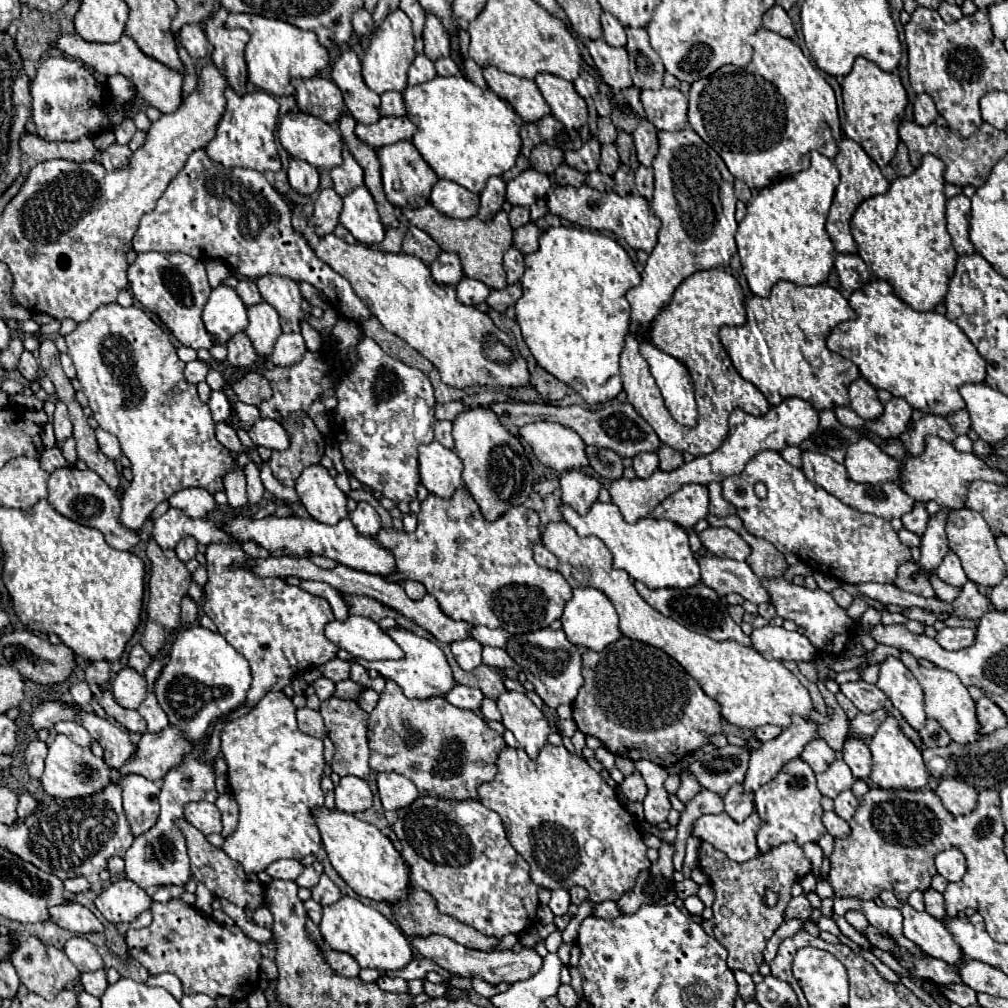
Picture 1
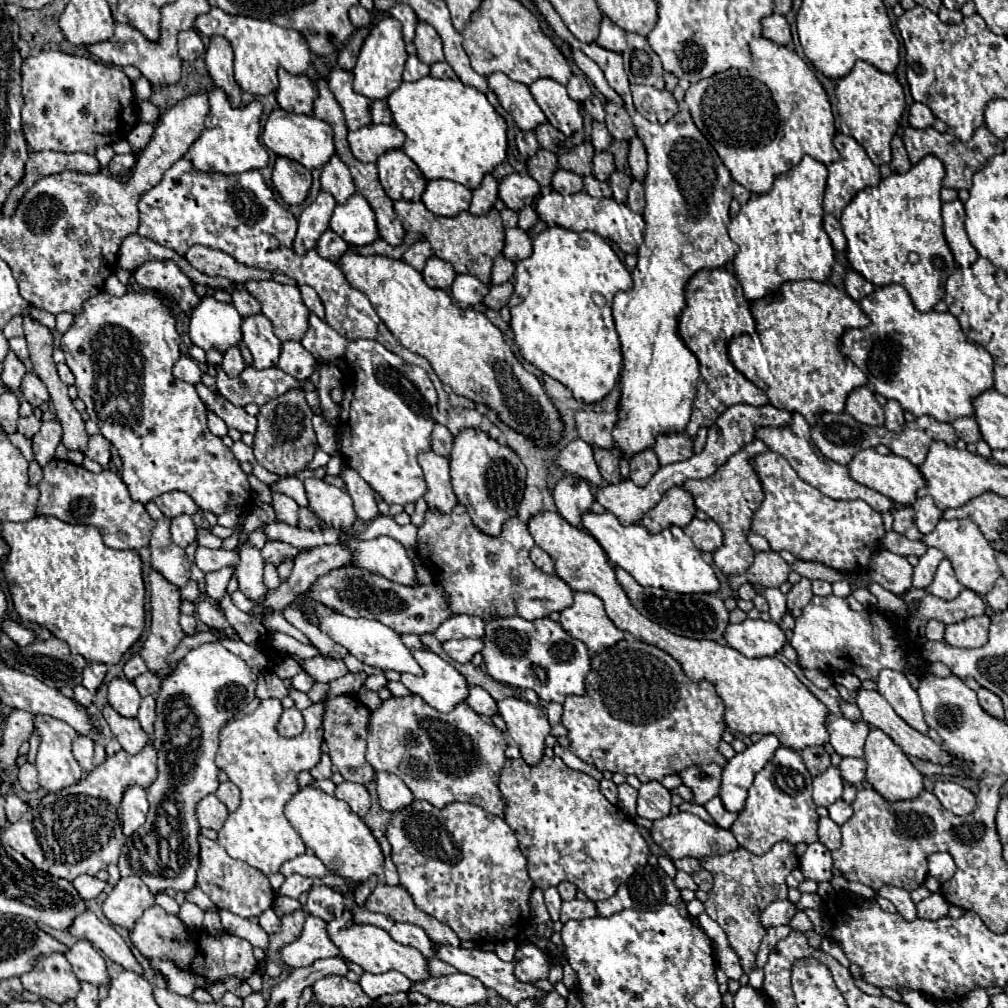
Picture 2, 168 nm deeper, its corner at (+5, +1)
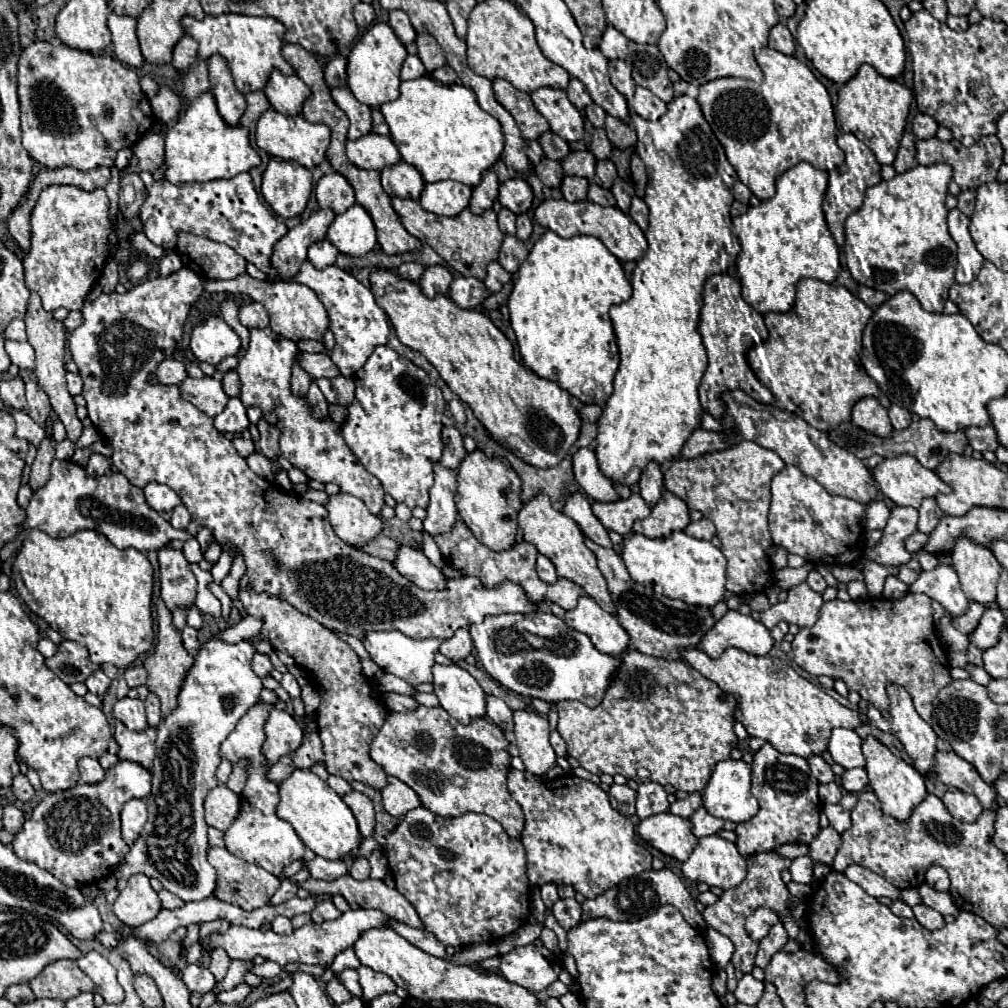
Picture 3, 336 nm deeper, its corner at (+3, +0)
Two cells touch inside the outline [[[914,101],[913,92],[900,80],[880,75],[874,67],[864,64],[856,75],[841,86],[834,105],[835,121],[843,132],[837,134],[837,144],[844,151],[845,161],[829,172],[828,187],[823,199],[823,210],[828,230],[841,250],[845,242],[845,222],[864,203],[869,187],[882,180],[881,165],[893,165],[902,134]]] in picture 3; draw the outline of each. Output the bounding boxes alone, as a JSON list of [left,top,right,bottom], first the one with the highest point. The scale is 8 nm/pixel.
[[834,64,913,166],[823,132,883,250]]

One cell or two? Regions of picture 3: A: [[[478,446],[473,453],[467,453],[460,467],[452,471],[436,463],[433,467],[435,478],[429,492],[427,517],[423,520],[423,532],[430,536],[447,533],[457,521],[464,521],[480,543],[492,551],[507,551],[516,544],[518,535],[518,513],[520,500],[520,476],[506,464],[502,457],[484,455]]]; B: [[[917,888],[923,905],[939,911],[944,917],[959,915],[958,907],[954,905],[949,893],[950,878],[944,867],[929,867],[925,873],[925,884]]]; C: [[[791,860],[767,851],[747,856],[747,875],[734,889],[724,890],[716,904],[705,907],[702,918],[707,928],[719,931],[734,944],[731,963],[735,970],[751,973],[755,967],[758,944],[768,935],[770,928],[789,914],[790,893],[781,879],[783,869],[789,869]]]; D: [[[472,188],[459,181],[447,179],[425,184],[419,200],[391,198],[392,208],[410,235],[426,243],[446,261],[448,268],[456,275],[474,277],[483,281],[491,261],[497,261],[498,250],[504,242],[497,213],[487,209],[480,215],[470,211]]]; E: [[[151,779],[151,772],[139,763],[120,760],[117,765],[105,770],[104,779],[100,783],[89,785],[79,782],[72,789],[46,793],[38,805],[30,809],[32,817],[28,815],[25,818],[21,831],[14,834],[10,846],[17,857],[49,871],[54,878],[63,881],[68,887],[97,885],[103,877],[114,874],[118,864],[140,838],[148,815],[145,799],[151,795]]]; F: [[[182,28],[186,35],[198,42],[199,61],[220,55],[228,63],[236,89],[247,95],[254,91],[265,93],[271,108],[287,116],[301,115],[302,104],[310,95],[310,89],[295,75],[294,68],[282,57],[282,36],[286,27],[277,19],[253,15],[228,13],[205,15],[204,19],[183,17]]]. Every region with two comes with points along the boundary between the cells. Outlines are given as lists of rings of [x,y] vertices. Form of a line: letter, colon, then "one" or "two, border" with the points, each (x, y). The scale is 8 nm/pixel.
A: two, border (457, 470), (454, 504), (460, 518)
B: two, border (925, 885), (929, 885), (936, 890), (948, 892)
C: two, border (781, 916), (771, 909), (760, 906), (745, 919), (745, 932), (758, 942)
D: two, border (419, 200), (419, 204), (426, 210), (438, 215), (454, 216), (463, 208), (468, 208)
E: two, border (144, 800), (141, 798), (130, 798), (121, 808), (120, 834), (121, 838), (130, 847)
F: two, border (294, 75), (285, 75), (275, 67), (270, 72), (263, 90)

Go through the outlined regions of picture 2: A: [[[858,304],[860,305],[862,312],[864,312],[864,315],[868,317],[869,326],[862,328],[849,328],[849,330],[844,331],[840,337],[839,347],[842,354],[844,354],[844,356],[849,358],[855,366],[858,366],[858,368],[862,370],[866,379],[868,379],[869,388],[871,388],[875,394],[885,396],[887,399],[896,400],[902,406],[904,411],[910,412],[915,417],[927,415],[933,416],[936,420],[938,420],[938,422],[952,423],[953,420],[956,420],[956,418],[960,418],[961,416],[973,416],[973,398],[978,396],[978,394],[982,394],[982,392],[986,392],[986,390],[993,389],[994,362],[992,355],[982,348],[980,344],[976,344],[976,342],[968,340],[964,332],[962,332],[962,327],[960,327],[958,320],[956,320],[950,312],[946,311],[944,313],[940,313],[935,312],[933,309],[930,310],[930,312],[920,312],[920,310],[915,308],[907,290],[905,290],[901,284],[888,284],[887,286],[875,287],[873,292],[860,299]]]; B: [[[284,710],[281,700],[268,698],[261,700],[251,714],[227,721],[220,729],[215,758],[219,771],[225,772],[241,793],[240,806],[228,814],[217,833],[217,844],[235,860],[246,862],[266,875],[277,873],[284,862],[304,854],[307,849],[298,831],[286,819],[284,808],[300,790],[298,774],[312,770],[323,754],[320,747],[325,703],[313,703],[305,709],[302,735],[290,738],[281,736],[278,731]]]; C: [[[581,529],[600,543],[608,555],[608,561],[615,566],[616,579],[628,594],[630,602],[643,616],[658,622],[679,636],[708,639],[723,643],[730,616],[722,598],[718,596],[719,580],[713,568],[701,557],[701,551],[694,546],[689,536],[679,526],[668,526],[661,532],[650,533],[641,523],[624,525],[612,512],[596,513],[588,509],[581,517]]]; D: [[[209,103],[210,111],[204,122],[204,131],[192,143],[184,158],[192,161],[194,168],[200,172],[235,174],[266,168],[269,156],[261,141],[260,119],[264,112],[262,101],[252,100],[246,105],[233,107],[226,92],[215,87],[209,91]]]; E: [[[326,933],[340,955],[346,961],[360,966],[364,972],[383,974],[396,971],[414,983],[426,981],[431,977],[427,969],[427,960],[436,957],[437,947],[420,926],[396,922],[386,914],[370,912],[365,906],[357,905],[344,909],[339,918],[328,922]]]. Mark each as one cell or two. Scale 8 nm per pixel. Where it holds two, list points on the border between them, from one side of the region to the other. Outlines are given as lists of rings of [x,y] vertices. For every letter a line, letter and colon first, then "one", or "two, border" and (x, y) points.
A: one
B: one
C: two, border (615, 567), (625, 569), (641, 585), (659, 587), (680, 593), (716, 593)
D: one
E: two, border (350, 907), (352, 917), (356, 921), (381, 927), (394, 940), (415, 947), (427, 959)

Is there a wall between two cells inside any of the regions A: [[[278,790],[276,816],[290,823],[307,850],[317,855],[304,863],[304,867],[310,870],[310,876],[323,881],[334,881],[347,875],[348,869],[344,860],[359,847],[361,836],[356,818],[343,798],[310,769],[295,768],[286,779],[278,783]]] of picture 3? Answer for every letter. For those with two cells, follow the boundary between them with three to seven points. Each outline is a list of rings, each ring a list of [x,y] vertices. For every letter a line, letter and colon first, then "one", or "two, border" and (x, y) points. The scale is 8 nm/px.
A: two, border (317, 856), (331, 859), (340, 857), (344, 859)

